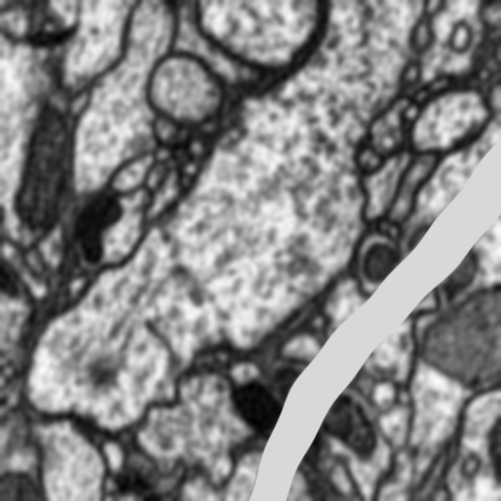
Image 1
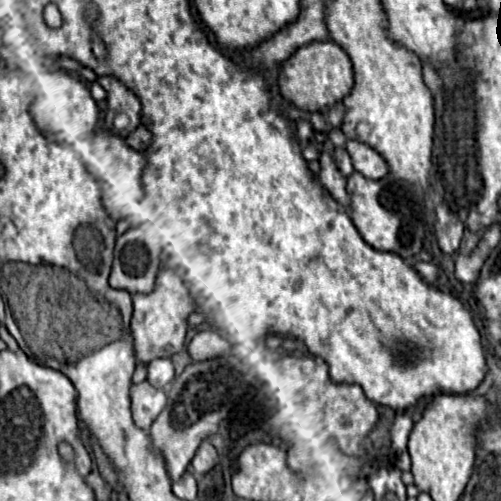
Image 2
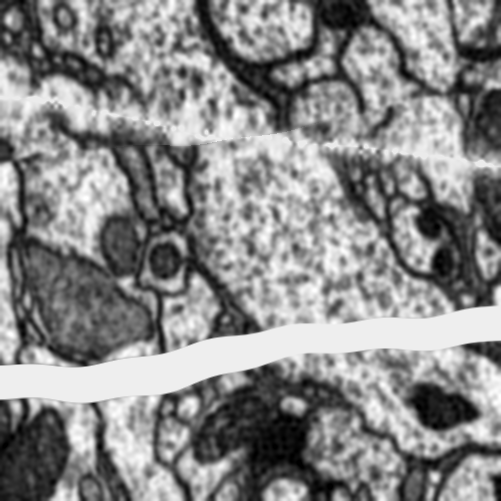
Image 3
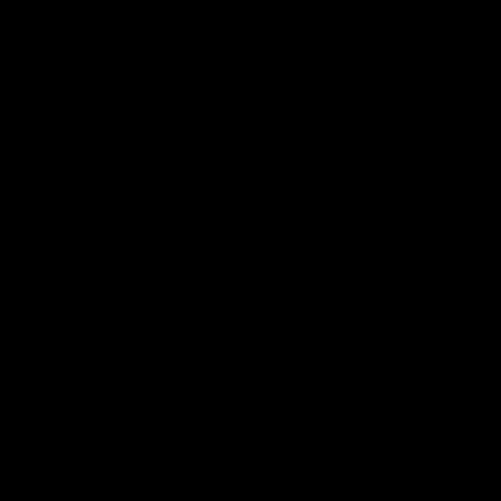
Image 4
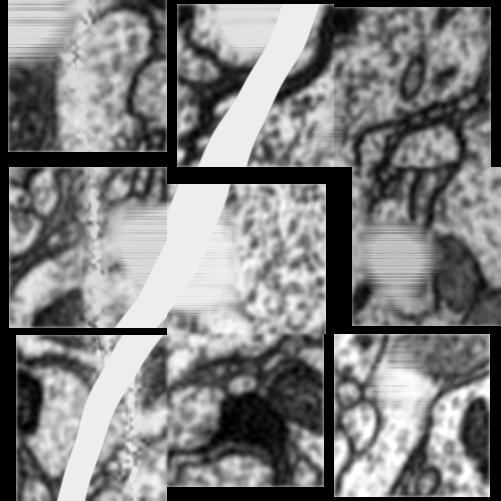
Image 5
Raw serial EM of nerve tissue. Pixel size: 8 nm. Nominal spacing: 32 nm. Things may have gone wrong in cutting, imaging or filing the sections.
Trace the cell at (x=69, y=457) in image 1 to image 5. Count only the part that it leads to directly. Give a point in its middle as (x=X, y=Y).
(x=49, y=406)

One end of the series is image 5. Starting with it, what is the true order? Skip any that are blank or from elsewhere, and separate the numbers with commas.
5, 3, 2, 1

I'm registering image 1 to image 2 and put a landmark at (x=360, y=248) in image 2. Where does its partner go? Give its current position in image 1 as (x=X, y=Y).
(x=136, y=260)

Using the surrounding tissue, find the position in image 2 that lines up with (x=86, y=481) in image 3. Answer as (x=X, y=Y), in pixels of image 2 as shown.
(x=63, y=448)

